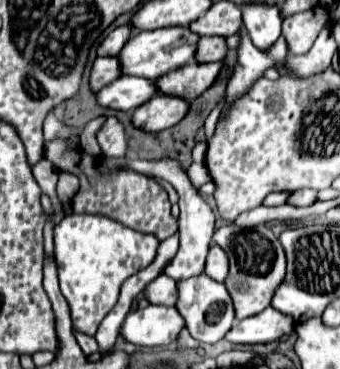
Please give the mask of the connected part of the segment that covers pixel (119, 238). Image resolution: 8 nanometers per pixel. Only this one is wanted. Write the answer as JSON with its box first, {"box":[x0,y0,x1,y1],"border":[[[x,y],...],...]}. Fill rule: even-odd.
{"box":[55,215,159,335],"border":[[[67,215],[55,225],[55,261],[59,269],[59,285],[61,293],[67,299],[71,307],[71,319],[73,327],[79,331],[85,331],[87,335],[95,335],[101,319],[113,309],[113,305],[119,299],[119,289],[125,279],[135,275],[137,271],[145,269],[157,255],[159,241],[153,239],[153,235],[145,235],[139,231],[133,231],[129,227],[121,227],[117,221],[109,221],[103,215]]]}

